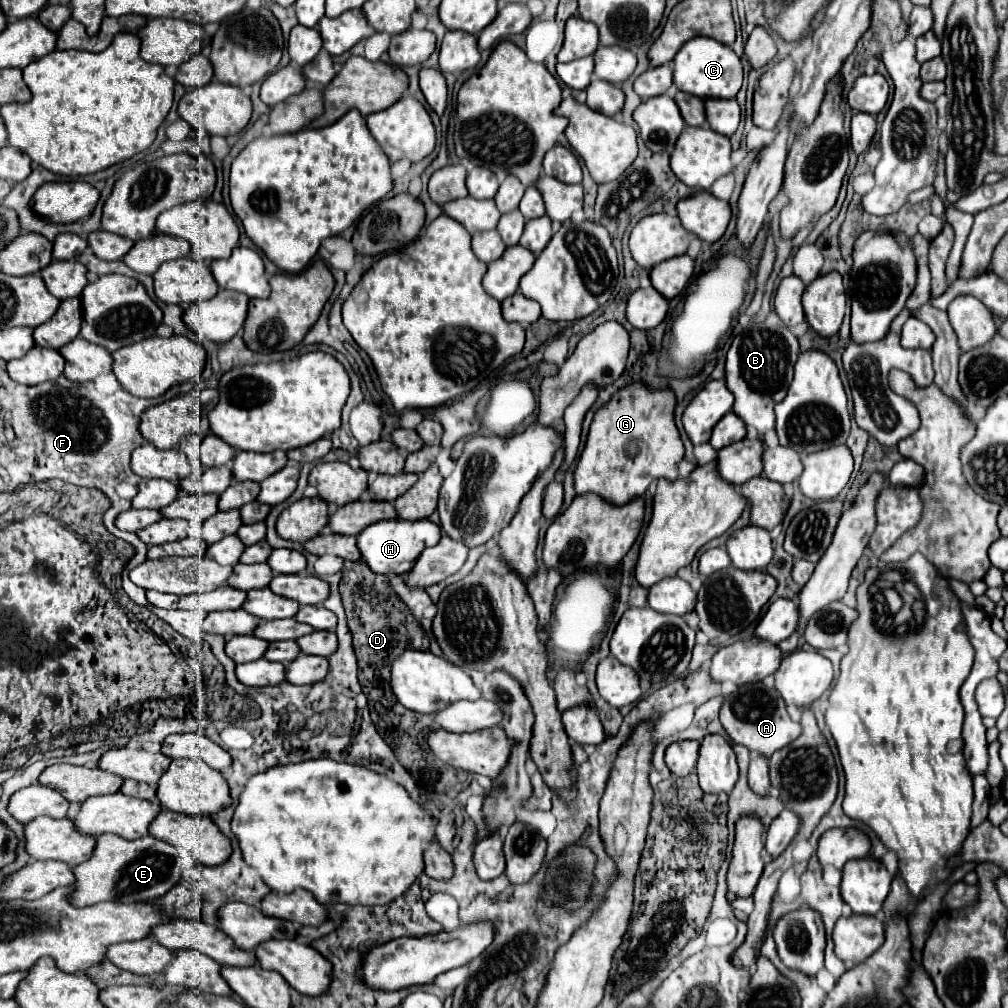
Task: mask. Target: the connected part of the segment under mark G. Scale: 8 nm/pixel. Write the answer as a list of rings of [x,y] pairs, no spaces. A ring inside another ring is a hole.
[[[640,382],[620,388],[594,412],[588,440],[574,472],[576,492],[598,492],[606,502],[622,506],[642,496],[654,478],[676,480],[684,446],[674,424],[674,404],[672,390],[654,392]]]

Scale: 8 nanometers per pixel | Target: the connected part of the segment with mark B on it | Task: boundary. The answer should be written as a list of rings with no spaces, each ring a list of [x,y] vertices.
[[[754,324],[742,334],[734,336],[726,356],[726,388],[734,394],[734,414],[738,414],[746,426],[764,434],[774,428],[774,406],[786,396],[794,364],[800,354],[798,338],[786,326],[768,328],[766,324]]]

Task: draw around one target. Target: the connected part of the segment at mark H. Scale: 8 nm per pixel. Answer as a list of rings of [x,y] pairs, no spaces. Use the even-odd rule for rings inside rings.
[[[384,520],[368,526],[358,534],[358,548],[362,552],[364,562],[376,572],[376,574],[388,574],[394,572],[396,576],[404,576],[414,568],[414,562],[418,560],[420,552],[426,546],[438,544],[442,538],[440,526],[434,524],[432,520],[416,520],[416,522],[406,522],[406,520]]]

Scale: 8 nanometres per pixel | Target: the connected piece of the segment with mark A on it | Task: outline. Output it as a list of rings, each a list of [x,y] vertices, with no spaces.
[[[762,682],[742,684],[734,694],[728,694],[720,708],[720,722],[734,742],[744,744],[750,752],[762,756],[772,756],[778,748],[784,748],[800,734],[800,724],[790,720],[782,696],[776,690],[766,688]]]

